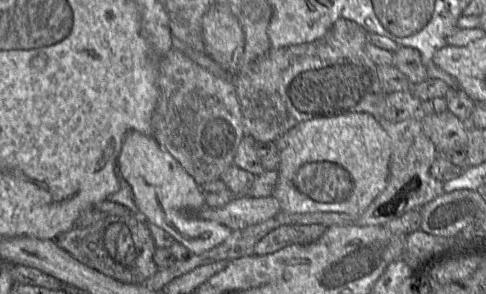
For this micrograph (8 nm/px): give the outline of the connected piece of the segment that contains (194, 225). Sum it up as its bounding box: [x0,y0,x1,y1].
[117,131,233,255]

